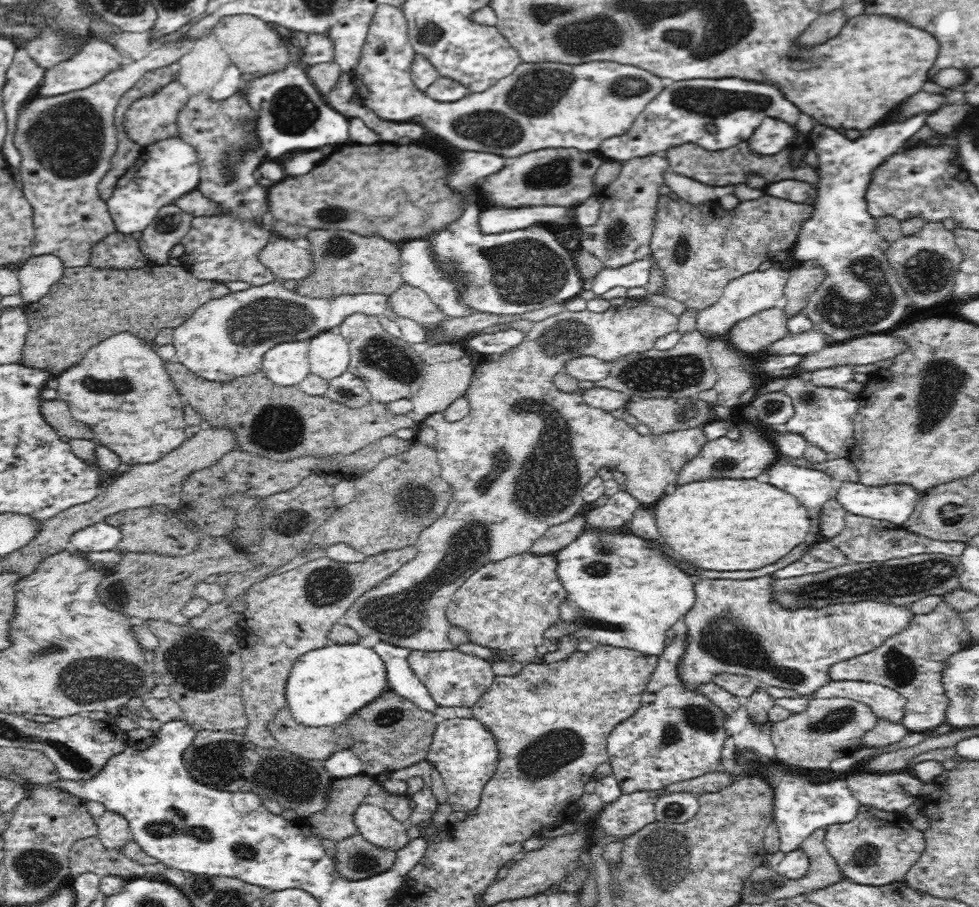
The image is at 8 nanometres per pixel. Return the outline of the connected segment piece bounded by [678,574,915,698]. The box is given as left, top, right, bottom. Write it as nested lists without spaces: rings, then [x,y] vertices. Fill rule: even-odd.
[[[768,574],[750,580],[698,578],[694,606],[682,618],[687,626],[687,645],[678,671],[684,684],[689,687],[696,682],[710,683],[717,675],[740,674],[756,678],[764,685],[786,688],[792,695],[810,698],[832,682],[832,665],[882,646],[886,638],[904,630],[915,616],[909,606],[880,601],[786,609],[772,597],[770,584],[774,580]]]

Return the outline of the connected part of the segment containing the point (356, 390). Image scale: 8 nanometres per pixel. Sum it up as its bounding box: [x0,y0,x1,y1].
[324,372,374,408]

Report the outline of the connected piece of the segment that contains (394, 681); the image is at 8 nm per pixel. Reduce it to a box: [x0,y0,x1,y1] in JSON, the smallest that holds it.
[373,641,439,713]

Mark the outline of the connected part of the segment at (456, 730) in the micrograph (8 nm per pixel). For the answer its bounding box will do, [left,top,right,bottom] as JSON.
[425,718,497,814]

